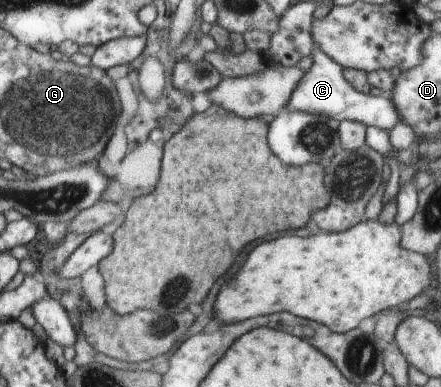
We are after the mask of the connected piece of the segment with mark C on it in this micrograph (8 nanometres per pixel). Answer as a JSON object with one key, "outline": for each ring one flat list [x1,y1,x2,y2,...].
{"outline":[[316,44,311,56,313,56,314,63,294,87,294,92,290,95,285,110,324,115,338,122,343,120,358,121,367,127,380,127,387,131,392,130,401,121,401,117,389,96,384,94,373,96,370,93,357,91,344,78,344,68,334,62,321,49,318,49]]}

